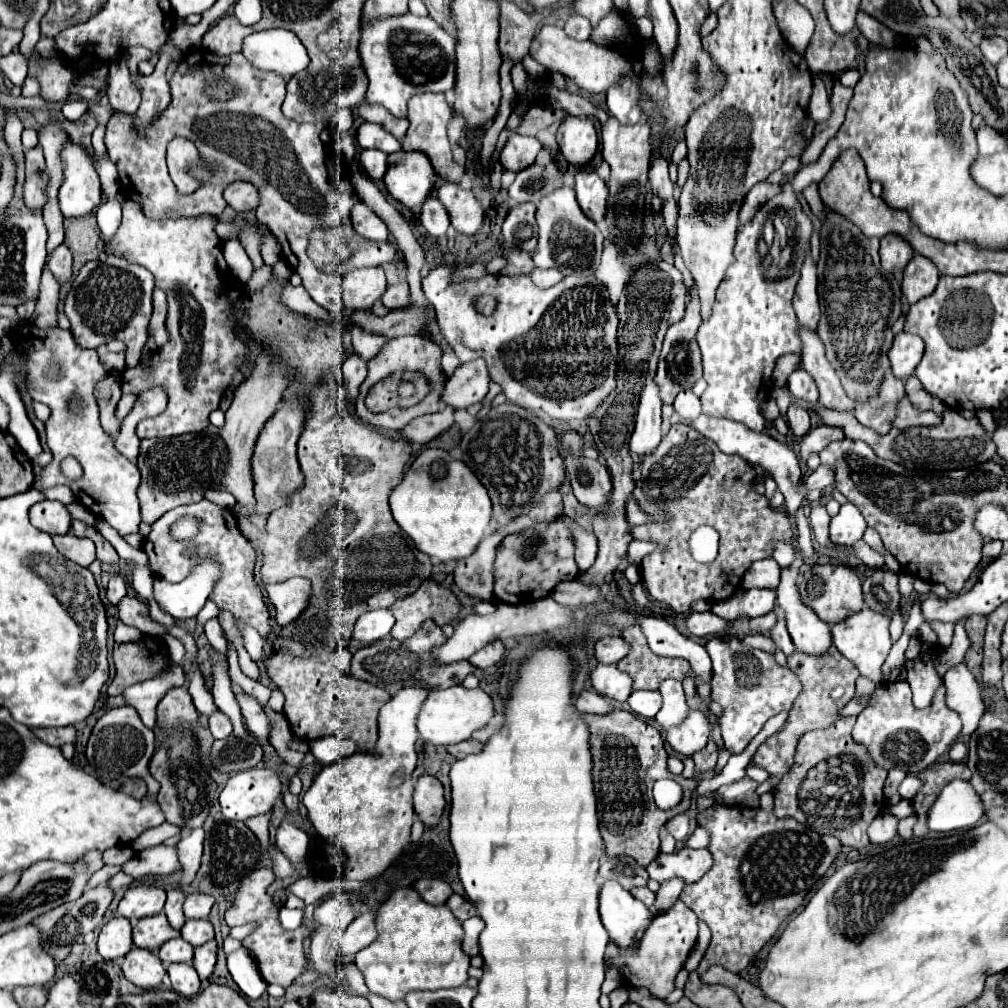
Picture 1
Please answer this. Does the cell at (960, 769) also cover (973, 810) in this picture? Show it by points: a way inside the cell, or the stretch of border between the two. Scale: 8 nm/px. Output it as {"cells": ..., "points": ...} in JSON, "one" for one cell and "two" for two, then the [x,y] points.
{"cells":"two","points":[[932,834],[928,826],[928,812],[938,799],[944,786],[952,782],[952,780],[969,781]]}

